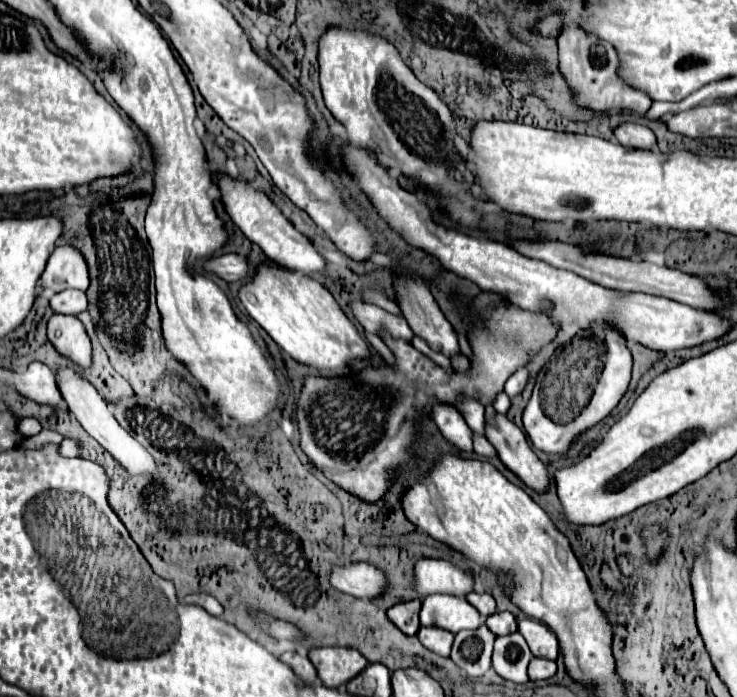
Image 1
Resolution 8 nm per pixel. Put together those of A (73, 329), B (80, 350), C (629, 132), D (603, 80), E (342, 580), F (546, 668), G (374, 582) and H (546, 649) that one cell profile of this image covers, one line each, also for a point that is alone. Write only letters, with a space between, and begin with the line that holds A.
A B
C
D
E G
F
H

